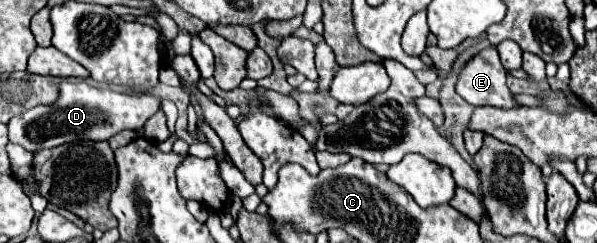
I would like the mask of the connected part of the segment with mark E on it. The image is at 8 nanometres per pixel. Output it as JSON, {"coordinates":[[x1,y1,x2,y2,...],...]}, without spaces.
{"coordinates":[[494,47,482,49,464,63,458,75,456,93,474,107,494,105,510,109,516,105,506,87,506,69,502,67]]}

